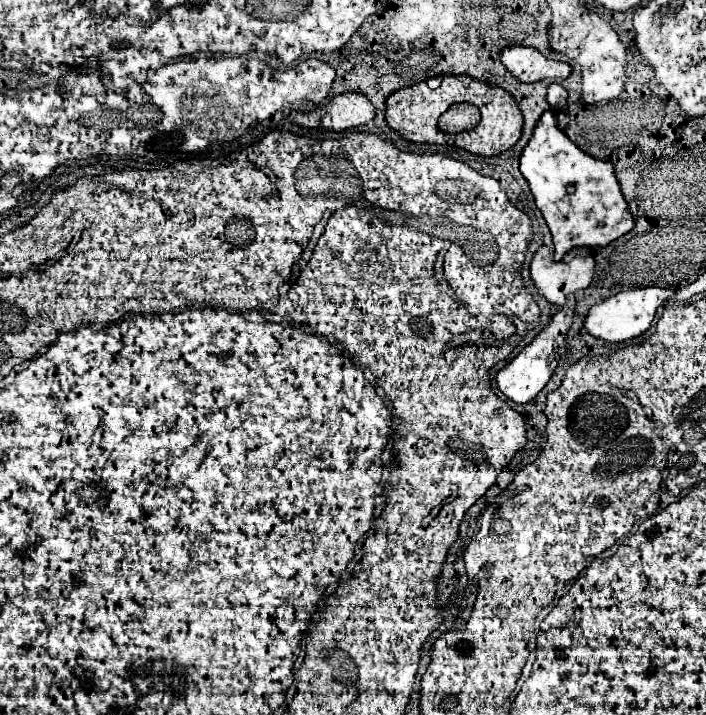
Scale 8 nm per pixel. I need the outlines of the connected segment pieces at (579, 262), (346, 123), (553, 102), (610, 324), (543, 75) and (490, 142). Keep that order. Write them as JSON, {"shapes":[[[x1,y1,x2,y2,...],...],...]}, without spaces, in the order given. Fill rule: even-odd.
{"shapes":[[[541,247,531,261,531,279,547,301,565,307,567,297,575,291,589,287,595,271,591,255,555,261,553,249]],[[349,91,349,95,337,95,337,97,333,97,329,101,327,113,331,115,331,127,333,127,333,131,345,131,345,129,355,129,355,127,367,125,375,117,375,107,371,105,371,101,363,93]],[[557,83,549,85,547,99,549,99,551,109,555,109,555,111,563,111,567,107,567,91,561,85,557,85]],[[647,287,647,289,627,289,627,291,621,291,605,301,601,301,599,305,591,307,589,309,589,315,585,319,585,329,597,337,597,339,603,339,603,341,609,341,609,343,621,343,621,341,627,341,627,339,633,339,633,337,639,337,643,333,647,333,647,329,651,327,655,315,657,315,657,309,665,303,667,297,671,297,673,291,669,289,659,289,659,287]],[[507,47,501,51,501,63,523,83,535,83,541,79,567,79,571,65,551,61,533,47]],[[443,75,435,89,427,81,423,81,391,93,387,99,387,123,409,141,419,141,419,135,431,135,435,139,435,121,439,119,439,115,445,113,453,103,461,101,477,105,481,111,481,121,473,131,457,133,453,137,455,147,461,147,475,155,499,155,519,141,523,131,523,113,519,111,517,101,505,89,465,75]]]}

